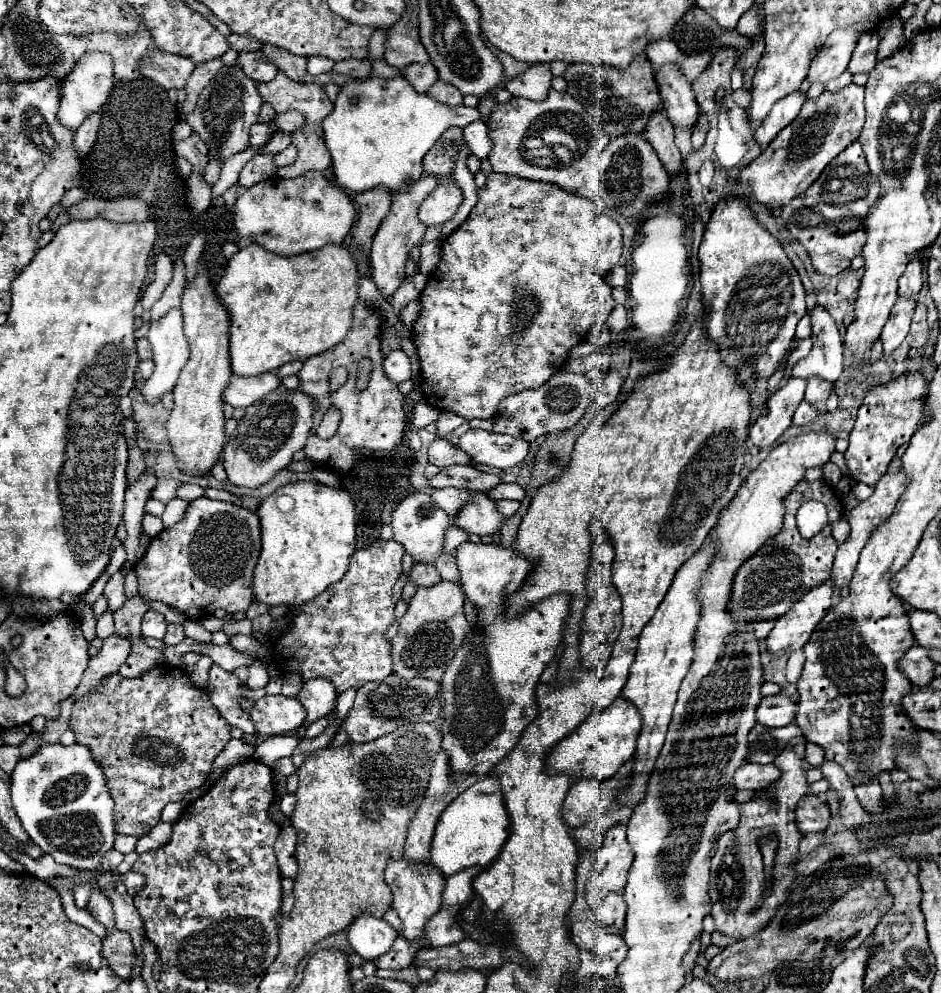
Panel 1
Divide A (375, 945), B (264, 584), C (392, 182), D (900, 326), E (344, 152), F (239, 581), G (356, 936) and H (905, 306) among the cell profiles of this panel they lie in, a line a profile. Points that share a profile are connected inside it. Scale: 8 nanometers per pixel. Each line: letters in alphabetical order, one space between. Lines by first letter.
A G
B
C E
D H
F

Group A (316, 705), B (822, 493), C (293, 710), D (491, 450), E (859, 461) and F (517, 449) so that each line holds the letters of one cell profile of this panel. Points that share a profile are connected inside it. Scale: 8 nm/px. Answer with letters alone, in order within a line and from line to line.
A
B
C
D F
E

